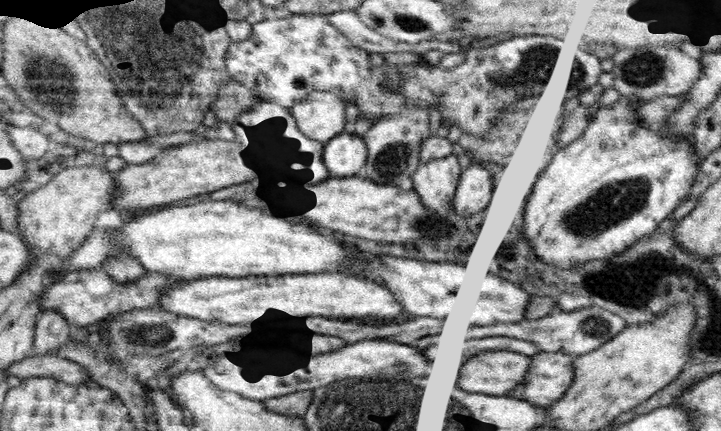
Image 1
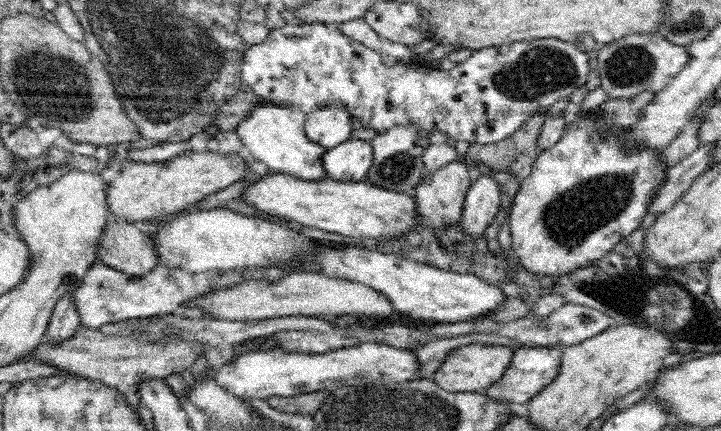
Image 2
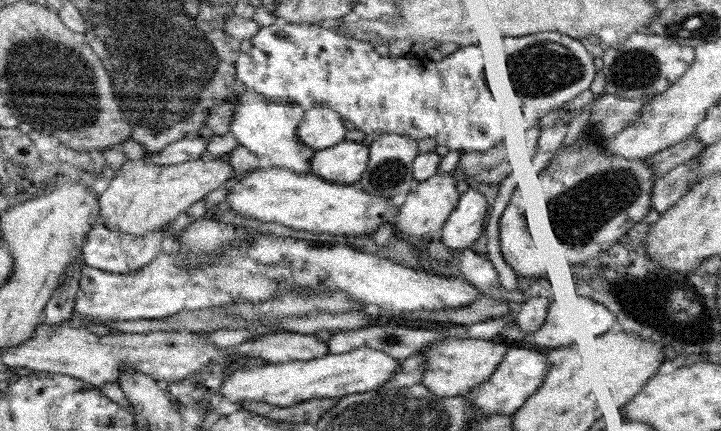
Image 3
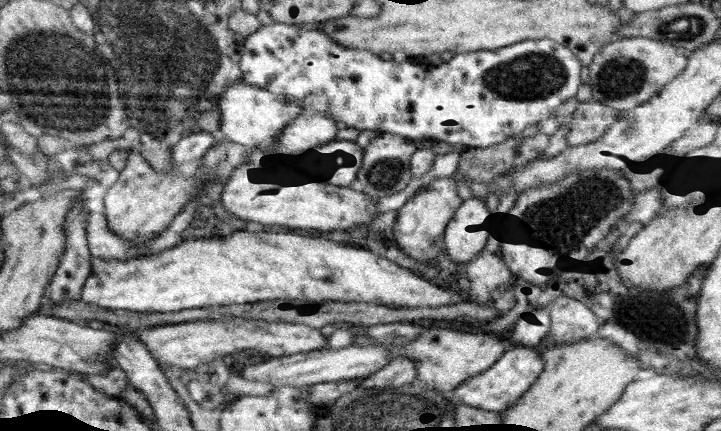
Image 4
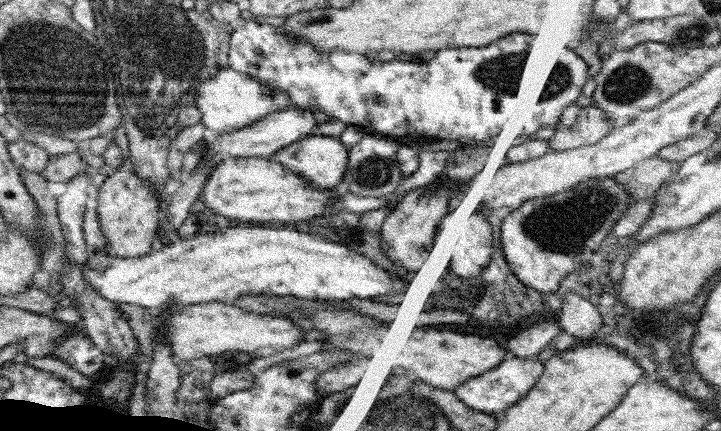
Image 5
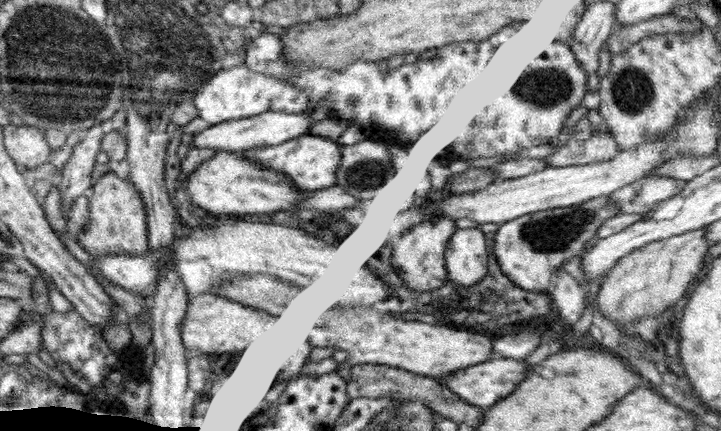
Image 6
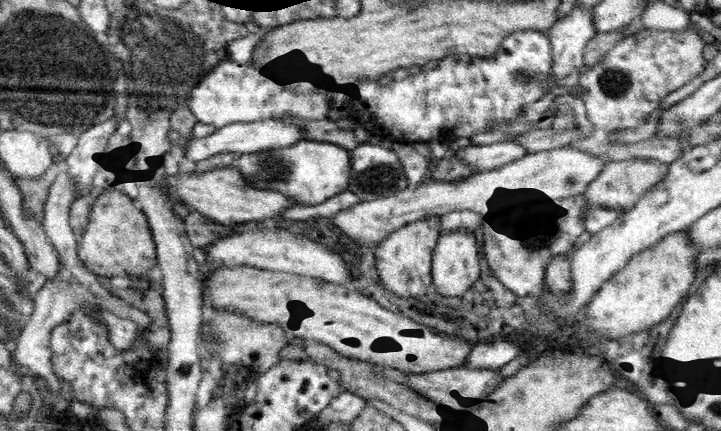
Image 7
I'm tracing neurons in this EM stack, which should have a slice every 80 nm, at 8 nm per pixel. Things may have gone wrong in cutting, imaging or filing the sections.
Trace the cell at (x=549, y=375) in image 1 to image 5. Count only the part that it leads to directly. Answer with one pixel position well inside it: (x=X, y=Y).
(x=496, y=391)

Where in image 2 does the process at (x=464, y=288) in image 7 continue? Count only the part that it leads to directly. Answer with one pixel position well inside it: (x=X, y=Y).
(x=482, y=203)

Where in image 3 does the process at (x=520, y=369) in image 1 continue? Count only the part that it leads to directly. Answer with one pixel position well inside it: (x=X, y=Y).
(x=452, y=368)

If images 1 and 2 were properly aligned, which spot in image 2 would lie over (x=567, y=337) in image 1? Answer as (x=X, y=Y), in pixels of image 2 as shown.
(x=557, y=332)

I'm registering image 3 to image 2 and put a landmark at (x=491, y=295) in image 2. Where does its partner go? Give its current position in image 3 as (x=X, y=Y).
(x=483, y=291)

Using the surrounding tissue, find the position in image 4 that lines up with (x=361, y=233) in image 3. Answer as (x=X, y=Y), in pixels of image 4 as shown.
(x=372, y=233)

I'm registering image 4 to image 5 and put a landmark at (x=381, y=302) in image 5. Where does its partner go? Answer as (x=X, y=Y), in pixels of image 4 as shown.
(x=389, y=305)

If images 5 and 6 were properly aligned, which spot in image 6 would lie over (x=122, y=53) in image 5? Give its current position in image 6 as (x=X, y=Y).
(x=129, y=48)

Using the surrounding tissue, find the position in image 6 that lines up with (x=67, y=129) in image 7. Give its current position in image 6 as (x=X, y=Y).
(x=69, y=123)

